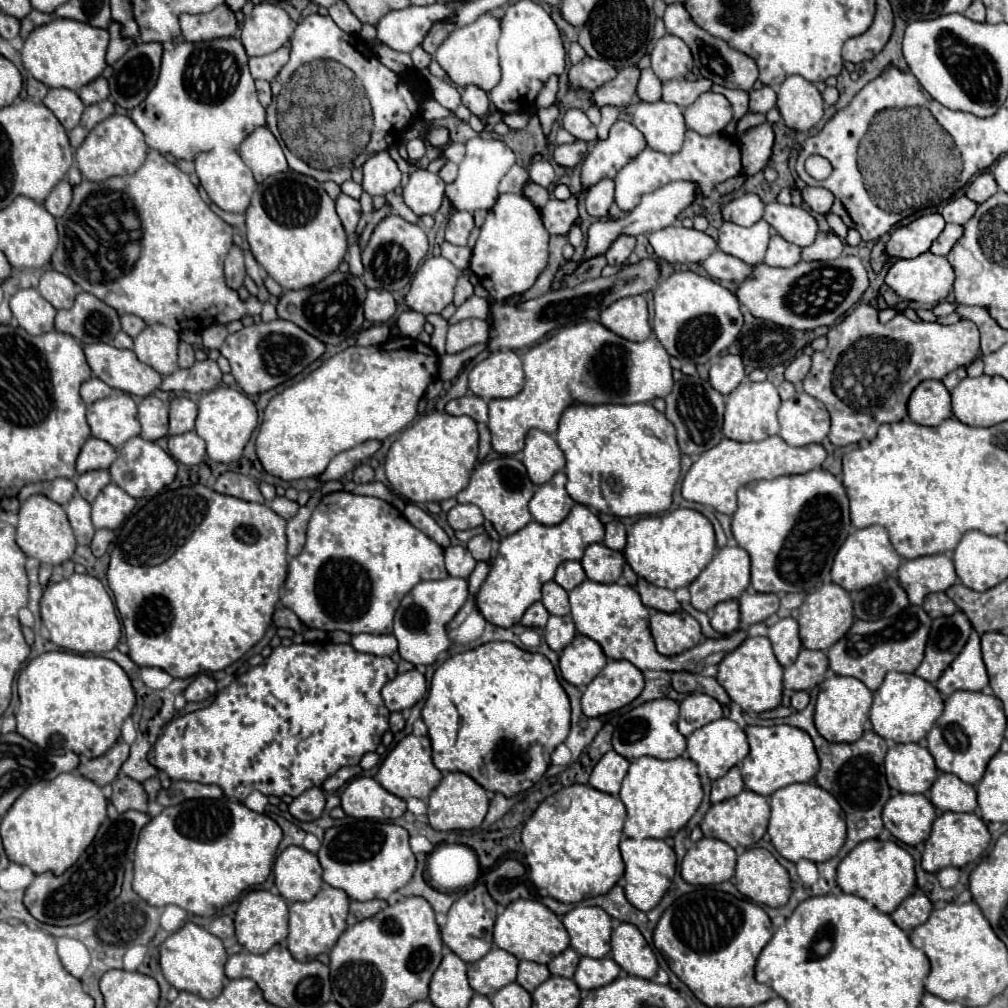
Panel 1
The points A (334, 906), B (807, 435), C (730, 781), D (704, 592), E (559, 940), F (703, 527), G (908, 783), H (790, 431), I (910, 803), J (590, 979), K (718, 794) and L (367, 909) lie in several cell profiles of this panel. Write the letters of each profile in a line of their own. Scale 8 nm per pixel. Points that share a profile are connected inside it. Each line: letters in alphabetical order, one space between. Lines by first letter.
A
B H
C K
D
E
F
G
I
J
L

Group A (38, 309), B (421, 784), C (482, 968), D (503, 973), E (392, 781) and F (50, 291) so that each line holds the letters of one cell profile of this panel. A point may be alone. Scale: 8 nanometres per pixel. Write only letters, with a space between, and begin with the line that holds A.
A
B E
C D
F

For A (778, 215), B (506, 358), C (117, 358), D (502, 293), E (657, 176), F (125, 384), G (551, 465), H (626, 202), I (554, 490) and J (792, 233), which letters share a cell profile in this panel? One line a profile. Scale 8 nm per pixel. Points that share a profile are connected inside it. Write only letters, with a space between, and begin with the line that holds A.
A J
B
C F
D
E H
G
I

